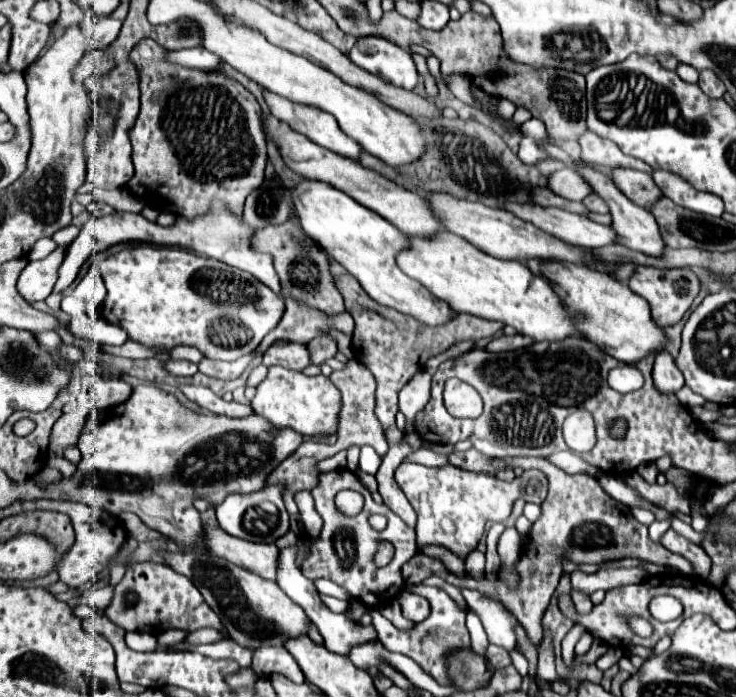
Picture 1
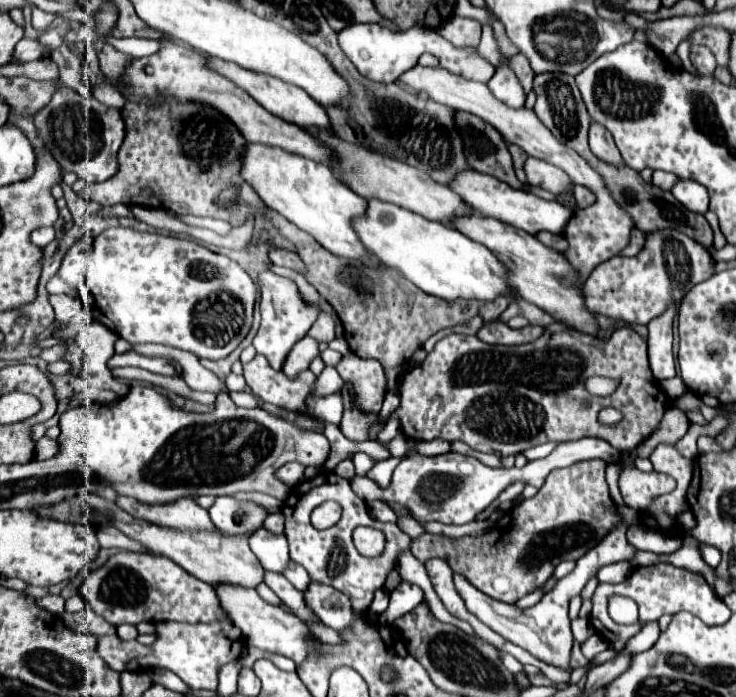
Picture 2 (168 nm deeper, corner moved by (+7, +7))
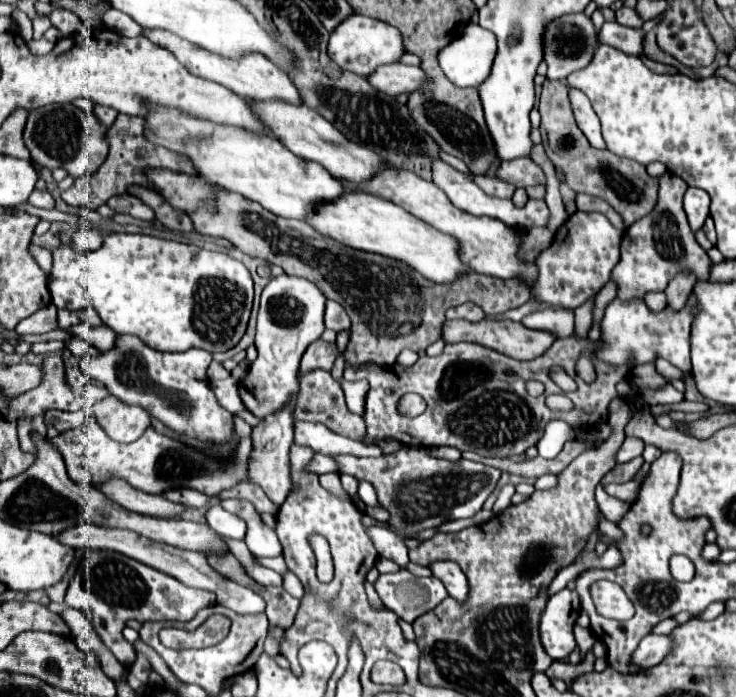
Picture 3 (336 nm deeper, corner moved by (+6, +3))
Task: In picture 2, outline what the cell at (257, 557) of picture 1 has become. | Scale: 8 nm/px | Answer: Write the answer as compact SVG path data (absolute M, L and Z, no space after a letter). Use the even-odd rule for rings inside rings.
M118 497L116 503L130 513L132 517L146 519L156 525L174 527L174 529L212 529L208 511L202 509L194 499L182 497L176 505L140 505L132 497Z

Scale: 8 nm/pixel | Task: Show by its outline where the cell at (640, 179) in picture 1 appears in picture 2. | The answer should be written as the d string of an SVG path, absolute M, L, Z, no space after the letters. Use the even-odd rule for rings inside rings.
M590 121L590 149L596 157L600 157L602 161L610 163L610 165L624 165L620 151L616 149L616 143L612 139L612 135L608 133L608 129L604 129L604 125L600 125L598 121Z

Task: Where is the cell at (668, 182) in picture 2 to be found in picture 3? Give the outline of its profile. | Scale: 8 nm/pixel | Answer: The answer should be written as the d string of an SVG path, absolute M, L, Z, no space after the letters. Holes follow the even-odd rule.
M663 173L659 177L657 209L653 209L653 213L649 213L643 221L629 227L623 235L621 261L611 273L611 281L617 285L617 299L633 301L643 299L651 291L665 291L667 283L679 273L691 273L697 281L709 281L713 261L695 241L695 235L687 223L681 203L685 191L687 183L681 177L673 173Z

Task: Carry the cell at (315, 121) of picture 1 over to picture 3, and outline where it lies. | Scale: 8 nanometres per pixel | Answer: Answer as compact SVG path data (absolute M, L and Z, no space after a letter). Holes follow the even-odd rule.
M161 29L155 31L147 31L145 33L155 45L165 45L165 49L169 49L179 61L181 65L185 65L193 75L221 83L223 87L231 89L233 93L237 93L243 99L251 99L251 101L269 101L269 99L281 99L287 101L291 105L303 105L299 89L293 85L293 81L287 77L285 71L277 69L271 61L267 61L265 57L261 57L259 53L249 53L249 57L243 57L241 61L229 61L227 57L221 57L217 53L209 53L181 37L173 37L171 33L163 33Z

